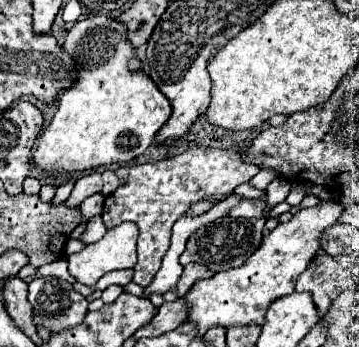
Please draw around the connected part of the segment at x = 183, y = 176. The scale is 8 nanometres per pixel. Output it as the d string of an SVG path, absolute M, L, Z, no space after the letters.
M189 147L187 151L159 159L153 163L119 167L115 173L121 179L117 191L105 197L103 205L103 223L107 229L123 223L135 221L139 227L139 259L133 267L133 283L145 287L151 283L155 273L161 269L161 259L169 249L171 227L173 223L185 215L195 203L215 197L225 199L239 187L247 183L259 171L257 165L247 163L241 153L231 149L217 149L217 147Z

